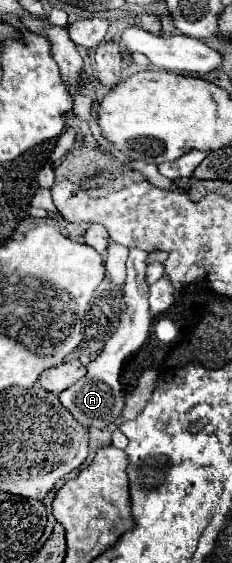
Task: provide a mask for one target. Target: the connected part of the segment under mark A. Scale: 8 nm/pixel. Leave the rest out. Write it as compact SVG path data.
M131 247L129 249L129 259L127 259L127 279L125 279L125 301L127 307L121 313L121 321L113 337L107 341L103 347L101 355L93 359L87 365L87 375L79 379L71 389L65 389L59 399L61 403L71 411L71 415L85 427L97 427L103 429L111 423L119 421L119 413L123 411L123 393L121 393L121 383L119 383L119 373L123 361L135 353L147 339L149 327L151 327L151 311L149 311L149 283L145 281L145 271L147 271L147 251Z

